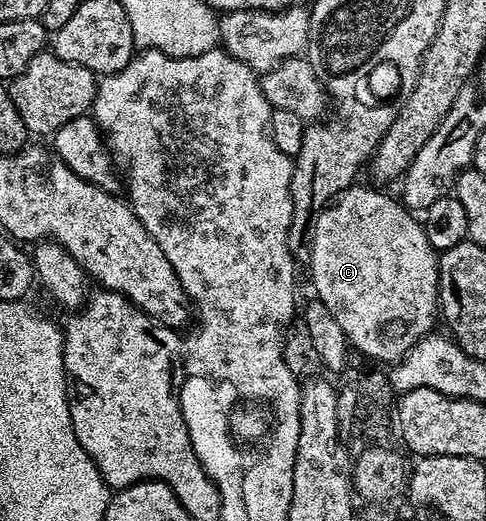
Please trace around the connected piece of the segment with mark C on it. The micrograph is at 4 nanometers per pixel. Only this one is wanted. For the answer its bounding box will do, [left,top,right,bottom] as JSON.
[309,187,439,363]

